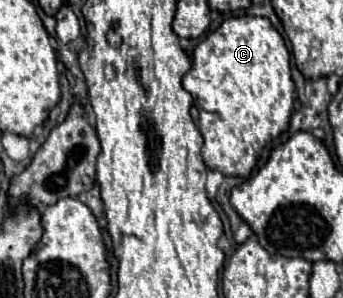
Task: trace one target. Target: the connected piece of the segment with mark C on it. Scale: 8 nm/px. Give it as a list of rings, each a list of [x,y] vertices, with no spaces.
[[[237,16],[225,20],[211,32],[193,52],[193,66],[183,78],[183,88],[193,96],[199,108],[199,130],[203,134],[203,160],[207,168],[219,170],[225,176],[249,176],[257,166],[267,144],[279,138],[287,126],[295,102],[295,82],[291,80],[291,62],[283,36],[267,18]]]

